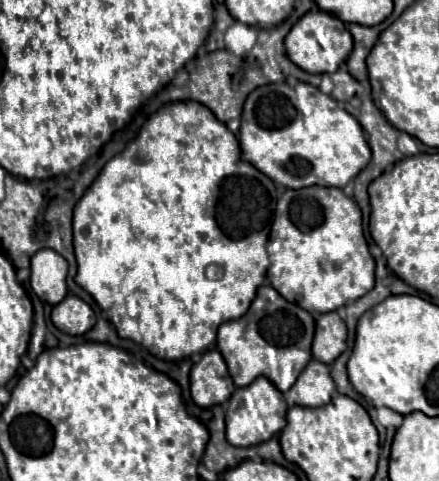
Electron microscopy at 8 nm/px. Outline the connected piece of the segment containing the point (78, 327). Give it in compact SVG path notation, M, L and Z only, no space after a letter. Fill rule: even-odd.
M67 296L63 302L53 306L51 322L65 334L85 334L95 324L95 314L89 304L77 296Z

